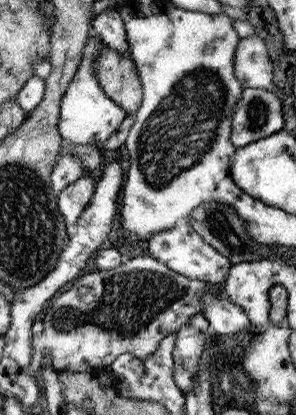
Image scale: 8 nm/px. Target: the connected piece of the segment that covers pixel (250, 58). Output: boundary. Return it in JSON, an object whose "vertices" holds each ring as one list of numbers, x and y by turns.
{"vertices":[[256,35,241,38,235,50,235,77,245,88,273,90,273,64,265,42]]}

